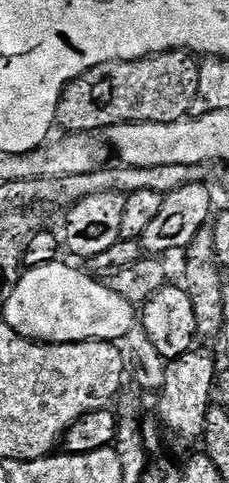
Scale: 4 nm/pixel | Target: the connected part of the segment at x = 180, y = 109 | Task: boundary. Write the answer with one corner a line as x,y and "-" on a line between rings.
180,50
95,66
63,90
57,103
56,127
66,133
97,132
116,124
183,120
193,112
195,86
199,86
197,66
194,53

